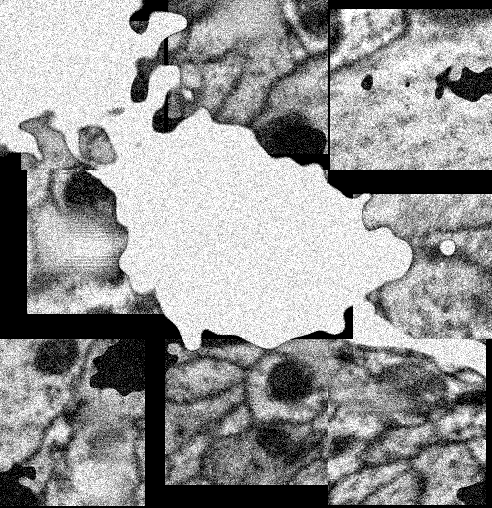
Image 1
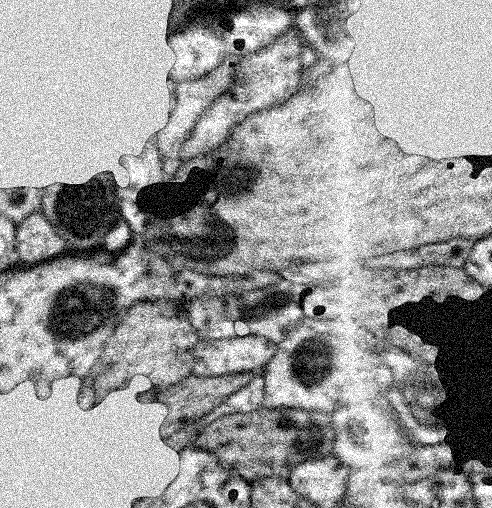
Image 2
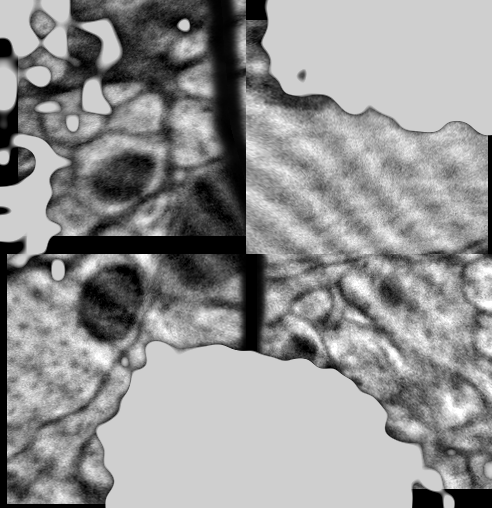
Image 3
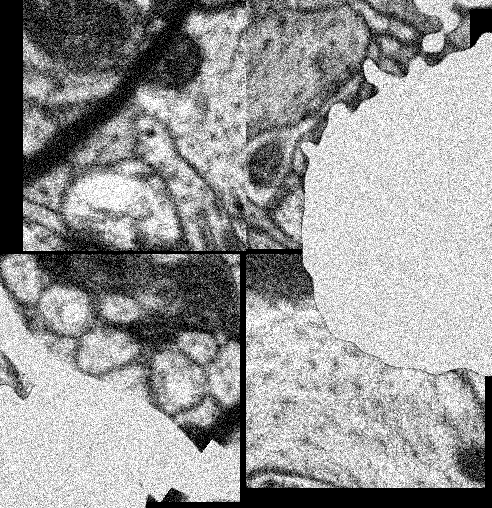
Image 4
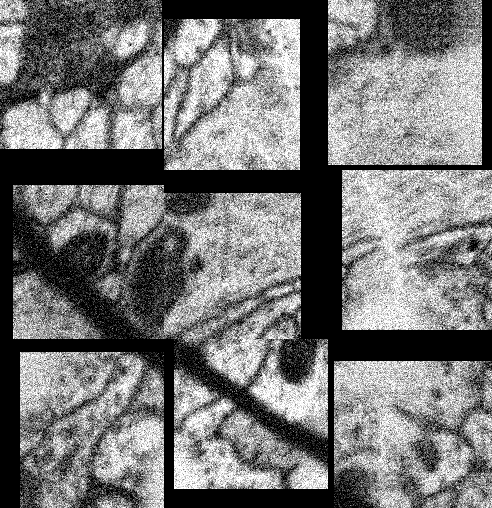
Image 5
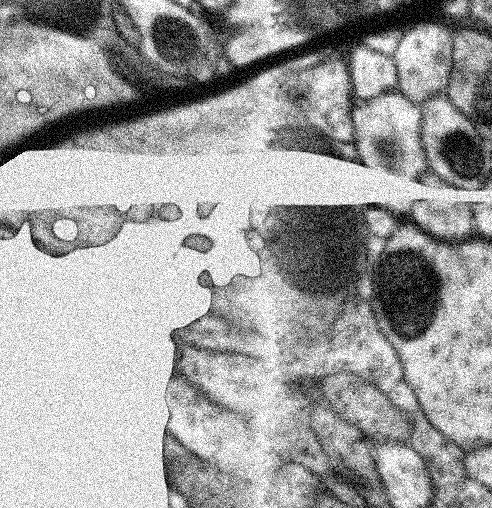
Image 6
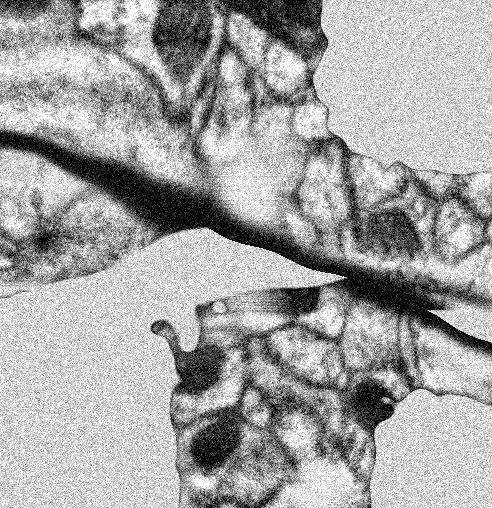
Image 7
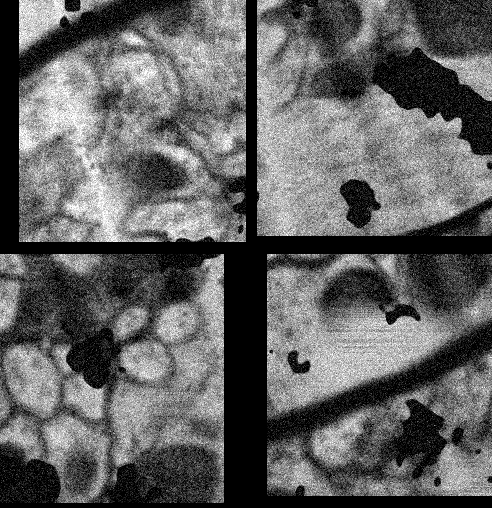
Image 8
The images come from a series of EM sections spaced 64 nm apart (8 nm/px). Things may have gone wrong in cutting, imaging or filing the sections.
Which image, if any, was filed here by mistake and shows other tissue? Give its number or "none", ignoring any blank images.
none

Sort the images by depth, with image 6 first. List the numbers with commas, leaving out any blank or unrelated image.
6, 8, 3, 5, 4, 2, 1, 7

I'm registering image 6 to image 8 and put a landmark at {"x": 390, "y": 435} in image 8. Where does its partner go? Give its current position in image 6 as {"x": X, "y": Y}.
{"x": 354, "y": 466}

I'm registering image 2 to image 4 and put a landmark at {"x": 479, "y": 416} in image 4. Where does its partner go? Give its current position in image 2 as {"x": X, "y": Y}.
{"x": 229, "y": 136}

